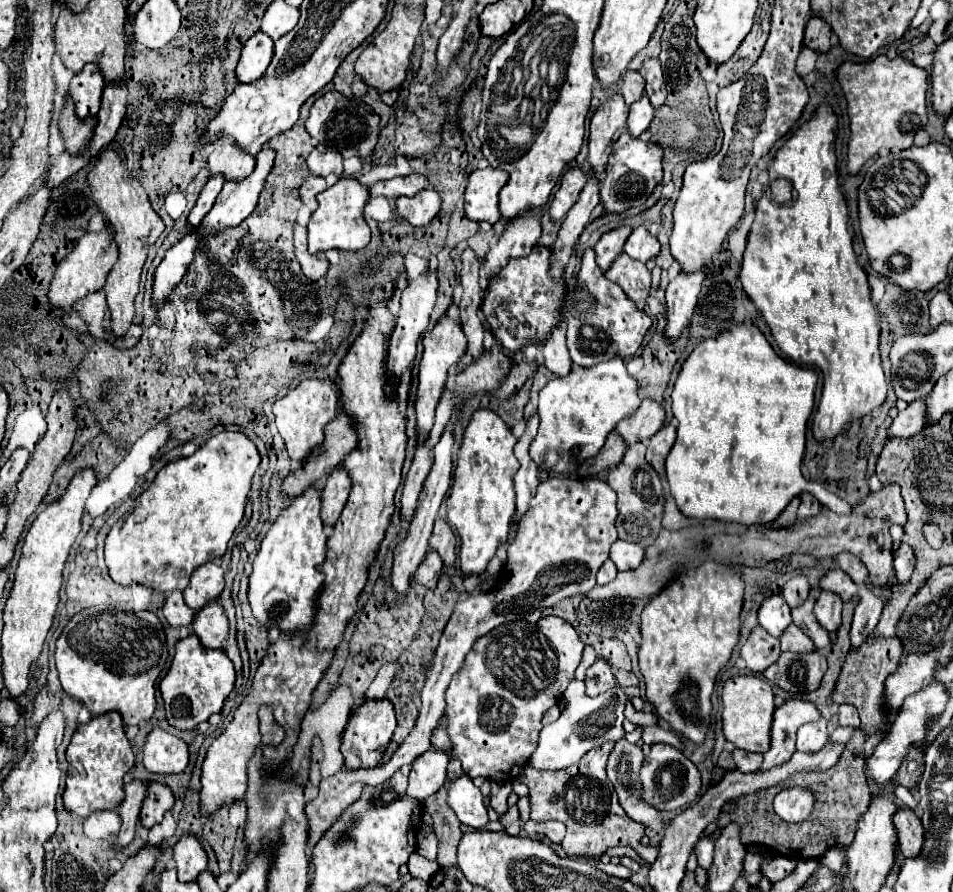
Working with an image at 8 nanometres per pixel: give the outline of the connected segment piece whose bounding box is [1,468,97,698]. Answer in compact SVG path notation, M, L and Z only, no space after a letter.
M87 468L77 472L77 476L67 486L65 494L55 500L51 506L47 506L45 512L41 512L35 522L31 524L23 546L21 546L21 558L19 566L15 570L15 580L11 594L7 598L7 604L3 608L3 682L5 688L13 698L19 698L27 692L29 686L29 672L33 662L39 658L43 642L47 638L47 632L53 624L53 614L59 602L59 588L61 588L61 572L65 566L65 560L69 556L69 550L81 532L81 516L85 508L85 500L91 494L91 488L97 484L95 470Z

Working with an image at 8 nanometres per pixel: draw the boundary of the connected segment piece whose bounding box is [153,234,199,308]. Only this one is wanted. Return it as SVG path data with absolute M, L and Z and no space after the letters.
M189 234L179 244L167 250L163 262L159 264L155 272L155 284L153 284L153 306L155 308L165 302L169 292L183 278L187 266L193 262L197 246L199 246L199 236Z

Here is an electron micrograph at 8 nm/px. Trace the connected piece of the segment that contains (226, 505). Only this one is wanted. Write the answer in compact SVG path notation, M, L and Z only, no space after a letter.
M221 432L209 438L195 454L165 464L157 472L153 484L135 500L135 508L131 514L127 514L121 528L119 522L111 526L105 538L105 564L109 568L109 576L123 586L137 582L161 592L185 590L189 576L197 566L225 554L227 542L243 518L251 478L259 462L259 452L245 434Z

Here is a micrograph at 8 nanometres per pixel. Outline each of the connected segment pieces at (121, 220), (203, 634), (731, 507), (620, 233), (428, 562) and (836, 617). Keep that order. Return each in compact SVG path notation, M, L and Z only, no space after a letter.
M101 150L99 158L91 162L93 170L87 174L93 198L103 212L105 220L113 224L115 230L115 242L119 246L119 258L115 266L111 268L107 282L103 286L107 304L111 310L111 332L115 338L123 338L133 322L135 316L135 296L139 292L139 276L141 268L147 260L147 250L155 244L159 234L165 230L163 220L157 216L157 212L151 208L145 188L127 174L127 162L125 154L121 150Z
M209 602L205 608L195 612L193 632L205 644L205 648L221 648L229 634L229 622L219 602Z
M745 322L721 332L717 338L703 340L685 360L673 388L673 416L679 426L677 440L665 460L665 476L679 512L695 520L711 518L743 526L769 524L795 496L809 492L817 496L821 504L831 506L833 512L849 514L851 506L845 500L827 492L821 484L805 480L801 474L805 432L815 402L815 388L817 374L779 358L753 324Z
M619 226L605 232L601 240L595 244L595 260L603 272L607 272L609 266L613 264L613 258L617 258L623 252L623 244L629 238L629 234L631 234L629 226Z
M429 550L425 554L423 564L413 574L413 580L423 584L423 586L427 586L427 588L435 588L435 584L437 584L441 574L443 574L443 560L439 558L439 554L435 550Z
M821 590L813 612L825 630L835 632L841 626L841 608L843 608L841 596L829 590Z

